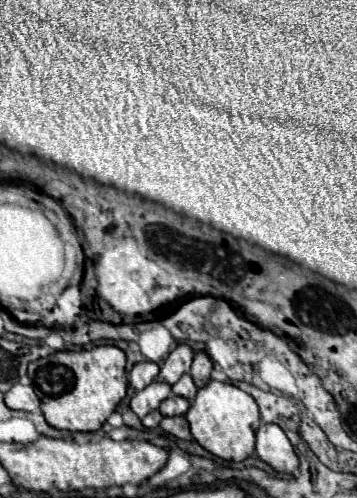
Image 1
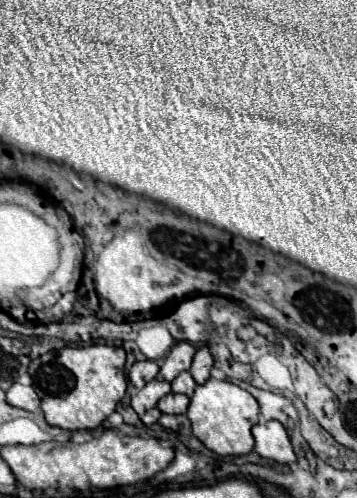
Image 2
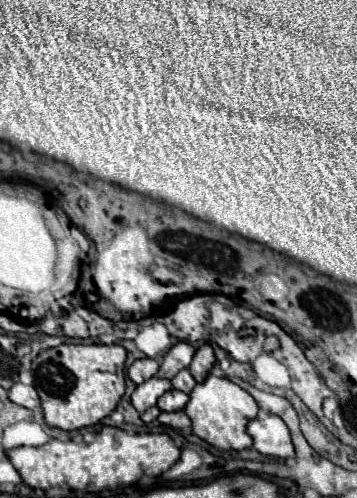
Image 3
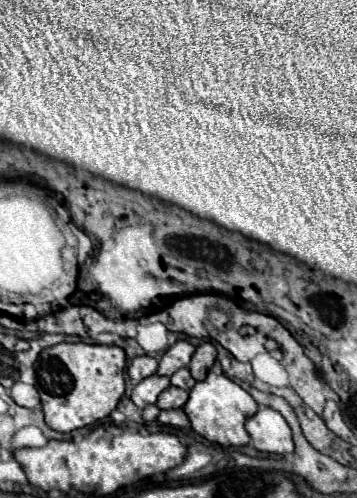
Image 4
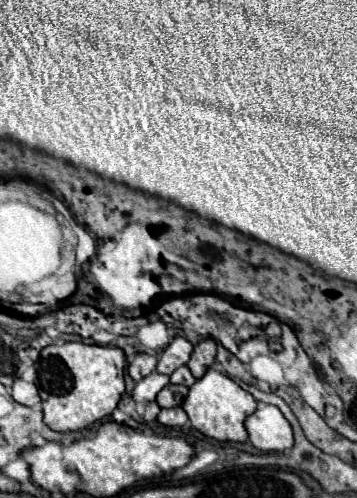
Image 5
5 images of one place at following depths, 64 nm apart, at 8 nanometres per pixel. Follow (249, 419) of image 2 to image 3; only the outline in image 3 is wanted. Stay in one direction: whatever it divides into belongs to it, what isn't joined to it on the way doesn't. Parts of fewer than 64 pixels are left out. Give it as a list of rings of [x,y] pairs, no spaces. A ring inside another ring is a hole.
[[[208,376],[202,384],[196,384],[184,412],[192,420],[194,434],[216,450],[246,450],[252,446],[252,436],[246,432],[246,424],[258,416],[258,404],[246,390],[228,378]]]

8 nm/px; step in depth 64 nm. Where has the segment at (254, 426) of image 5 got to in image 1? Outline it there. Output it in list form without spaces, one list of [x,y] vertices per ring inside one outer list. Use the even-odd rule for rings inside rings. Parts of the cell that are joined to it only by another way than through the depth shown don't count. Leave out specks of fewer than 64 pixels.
[[[260,424],[256,430],[256,454],[280,474],[294,474],[298,468],[294,446],[278,424]]]

